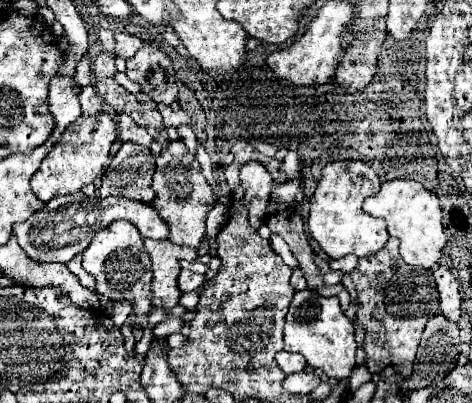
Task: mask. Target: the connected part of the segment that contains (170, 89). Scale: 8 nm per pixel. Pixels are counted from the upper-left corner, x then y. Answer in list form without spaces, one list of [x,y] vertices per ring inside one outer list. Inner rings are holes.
[[[146,44],[126,64],[128,78],[140,82],[142,90],[154,102],[172,104],[176,100],[178,90],[174,82],[172,60],[156,44]]]

